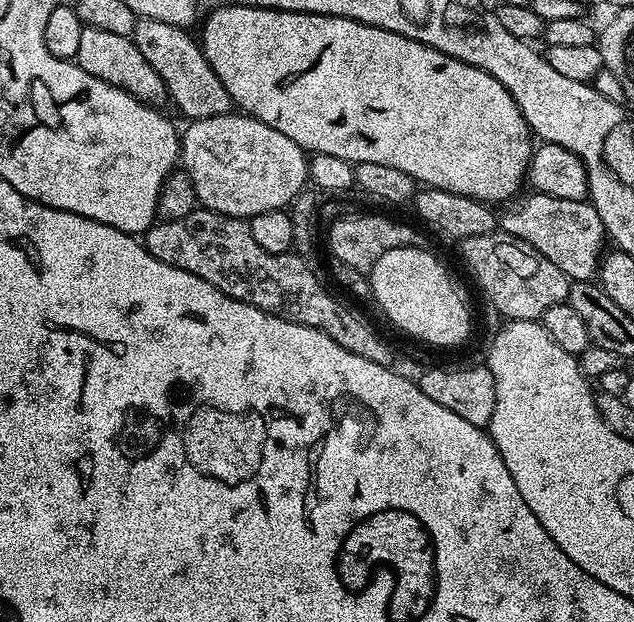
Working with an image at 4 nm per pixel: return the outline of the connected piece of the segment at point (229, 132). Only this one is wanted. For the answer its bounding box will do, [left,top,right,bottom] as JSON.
[181,111,308,221]

